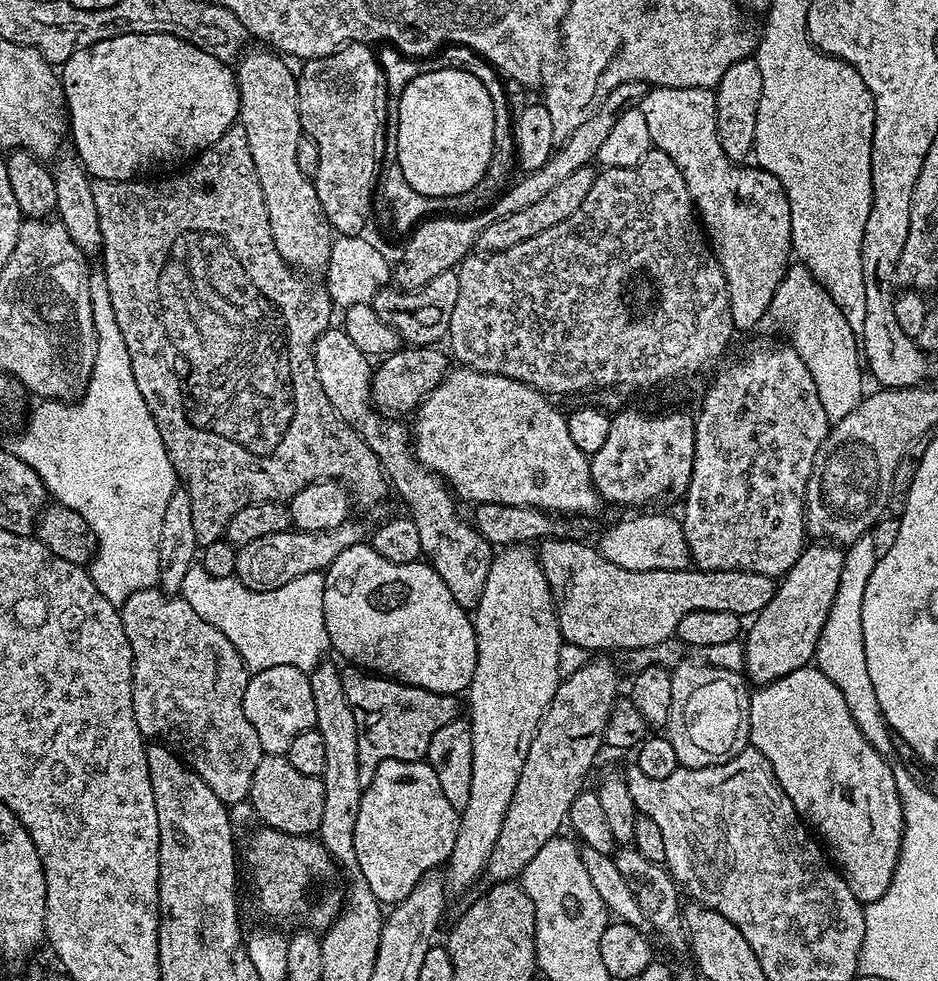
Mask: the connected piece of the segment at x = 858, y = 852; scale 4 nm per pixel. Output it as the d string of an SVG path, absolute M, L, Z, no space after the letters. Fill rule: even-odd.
M815 666L799 668L786 674L786 678L778 678L769 684L759 685L751 693L748 701L748 713L750 714L748 738L751 747L757 748L766 758L766 762L770 762L770 766L774 770L774 778L782 786L786 798L790 798L790 802L794 802L794 810L800 815L800 819L805 821L809 829L822 841L833 865L850 886L850 894L854 894L854 898L858 898L858 902L865 906L878 902L878 898L882 898L882 894L886 894L886 890L894 878L894 870L898 862L898 854L902 846L902 834L904 833L904 811L898 794L898 786L894 782L891 763L885 760L882 754L878 754L878 750L874 750L874 746L870 746L870 742L862 734L862 730L858 730L854 714L850 712L850 706L846 704L842 690L838 690L838 686L834 686L834 682L830 682L830 678L826 678L826 674L822 674L820 668Z

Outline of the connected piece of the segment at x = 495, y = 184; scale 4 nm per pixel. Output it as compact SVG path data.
M463 44L445 46L427 58L406 56L400 49L391 46L381 48L384 49L379 49L378 52L380 69L384 71L388 94L392 98L399 98L402 90L406 90L406 86L410 86L410 82L414 82L414 78L427 72L442 70L443 68L457 68L458 70L466 70L466 74L474 74L474 78L478 78L478 82L482 82L482 86L486 86L486 94L490 94L490 102L494 102L496 141L494 142L494 150L490 154L490 166L486 166L486 174L482 174L478 186L466 190L466 194L458 194L457 196L427 196L426 194L418 194L418 190L414 190L410 186L410 182L406 182L406 178L402 178L402 166L398 166L398 138L395 134L389 135L384 142L384 159L378 173L378 199L374 204L375 219L377 221L380 219L381 226L389 228L392 232L408 234L411 233L415 225L429 218L467 216L489 211L495 205L496 199L503 192L508 191L514 180L512 171L515 173L518 168L514 112L513 109L508 109L508 96L504 93L505 81L502 79L501 73L497 72L483 56L479 56L473 48L465 48Z

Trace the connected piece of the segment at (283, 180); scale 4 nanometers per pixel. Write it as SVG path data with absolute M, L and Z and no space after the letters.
M264 46L256 47L260 48L254 49L253 52L245 51L234 68L240 95L238 122L246 130L250 158L254 158L254 170L258 170L258 178L262 182L262 198L266 198L270 234L274 234L274 246L278 246L278 254L282 254L282 258L294 270L299 270L304 274L312 274L308 272L320 274L330 262L330 246L334 233L326 218L326 210L322 210L322 202L318 202L318 190L313 177L302 174L302 170L298 166L298 142L302 129L298 114L297 73L293 69L292 72L288 69L289 61L283 55Z

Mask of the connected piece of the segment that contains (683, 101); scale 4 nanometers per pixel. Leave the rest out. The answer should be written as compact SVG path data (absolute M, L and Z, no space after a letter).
M652 86L639 107L642 114L646 114L652 147L668 155L670 162L682 170L682 178L686 178L686 190L692 199L692 206L698 213L712 253L716 255L716 261L722 266L722 274L726 278L733 329L754 327L763 316L769 315L768 307L774 298L774 290L778 290L778 282L782 282L794 256L790 234L790 202L786 198L786 190L782 190L782 182L759 166L744 168L748 166L726 158L718 142L716 93L713 89Z

